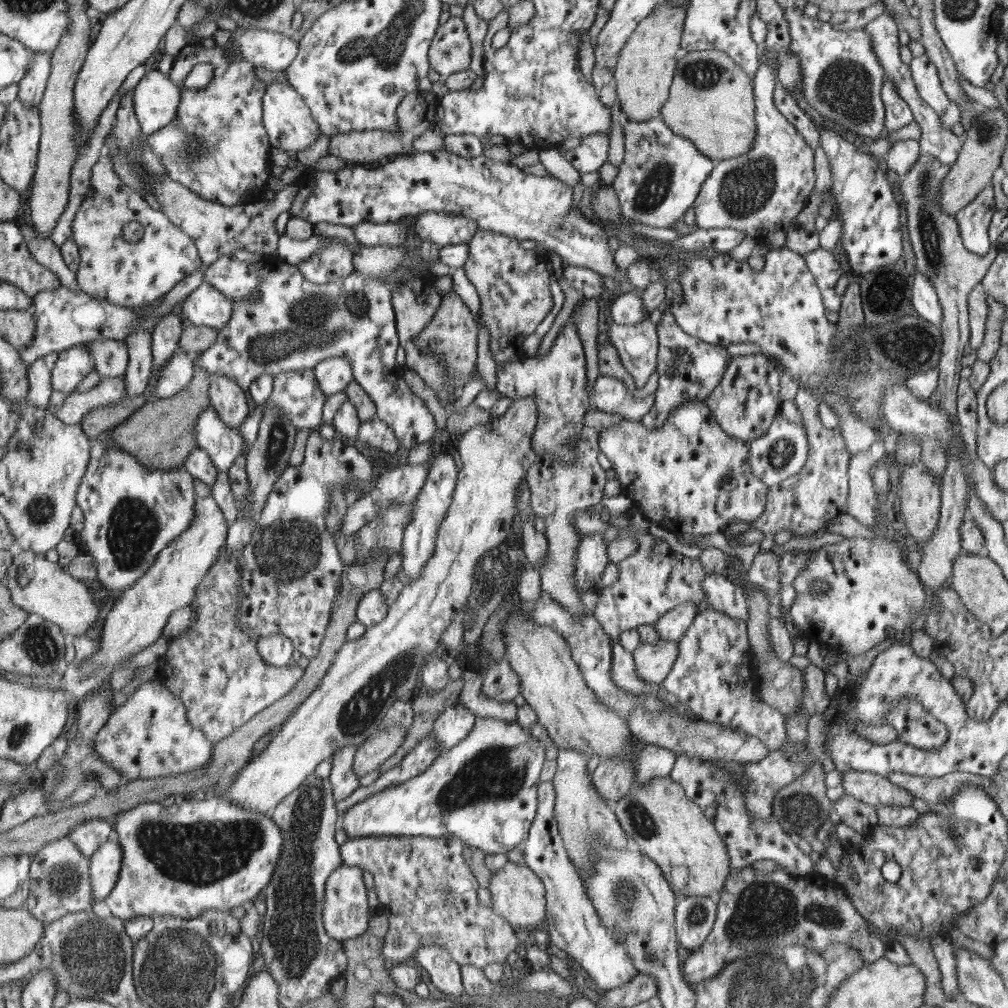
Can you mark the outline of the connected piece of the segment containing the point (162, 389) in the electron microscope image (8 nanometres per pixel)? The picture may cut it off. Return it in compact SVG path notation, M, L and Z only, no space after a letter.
M178 352L159 375L159 380L152 393L154 393L155 398L160 399L173 397L178 394L178 391L186 388L188 382L192 381L194 374L195 364L192 356Z

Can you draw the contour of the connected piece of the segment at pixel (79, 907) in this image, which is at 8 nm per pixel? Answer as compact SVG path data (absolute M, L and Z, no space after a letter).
M69 838L49 843L32 856L30 866L30 893L28 910L44 924L55 922L62 916L93 908L94 895L90 885L90 859Z

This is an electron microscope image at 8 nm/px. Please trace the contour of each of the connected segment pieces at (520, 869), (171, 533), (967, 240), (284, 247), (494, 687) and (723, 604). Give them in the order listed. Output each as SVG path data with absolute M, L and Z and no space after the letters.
M508 861L502 869L493 873L490 878L489 890L492 902L502 918L506 918L514 927L528 929L534 926L538 929L538 922L544 922L547 916L546 897L544 896L544 885L537 873L532 872L528 865L516 865Z
M106 431L100 434L92 441L91 458L88 466L86 466L84 476L82 476L81 486L78 488L77 505L81 508L84 514L84 527L81 531L74 531L75 541L79 543L82 550L89 550L89 554L93 556L96 569L98 571L98 577L94 585L104 586L110 592L112 596L118 597L124 590L129 589L135 583L137 583L145 573L150 570L150 567L154 564L154 559L158 558L158 554L161 554L162 550L168 547L168 544L172 543L174 539L178 538L178 535L182 532L189 530L190 523L194 520L194 486L193 476L185 469L184 466L178 466L174 468L155 469L146 468L146 466L138 463L138 459L132 455L132 453L126 453L122 449L117 448L110 440L112 431Z
M986 185L970 204L954 214L963 245L972 253L986 256L992 244L988 240L988 226L997 210L993 185Z
M283 234L280 235L280 239L278 239L278 252L276 252L276 255L280 256L286 262L300 267L304 259L308 259L310 255L314 255L314 253L316 253L316 251L320 251L322 247L332 245L332 239L342 241L342 243L349 248L348 243L344 239L336 237L314 234L309 239L296 240L292 239L292 237L288 237L286 234Z
M506 658L490 661L486 667L486 676L482 682L482 691L496 701L510 702L521 693L520 677L512 669Z
M710 574L702 580L709 608L730 616L732 620L750 620L748 597L744 588L729 582L725 575Z

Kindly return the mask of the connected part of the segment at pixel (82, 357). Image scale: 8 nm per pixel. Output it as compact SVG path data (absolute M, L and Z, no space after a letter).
M84 345L61 350L52 370L52 390L69 395L86 376L95 371L93 356Z

